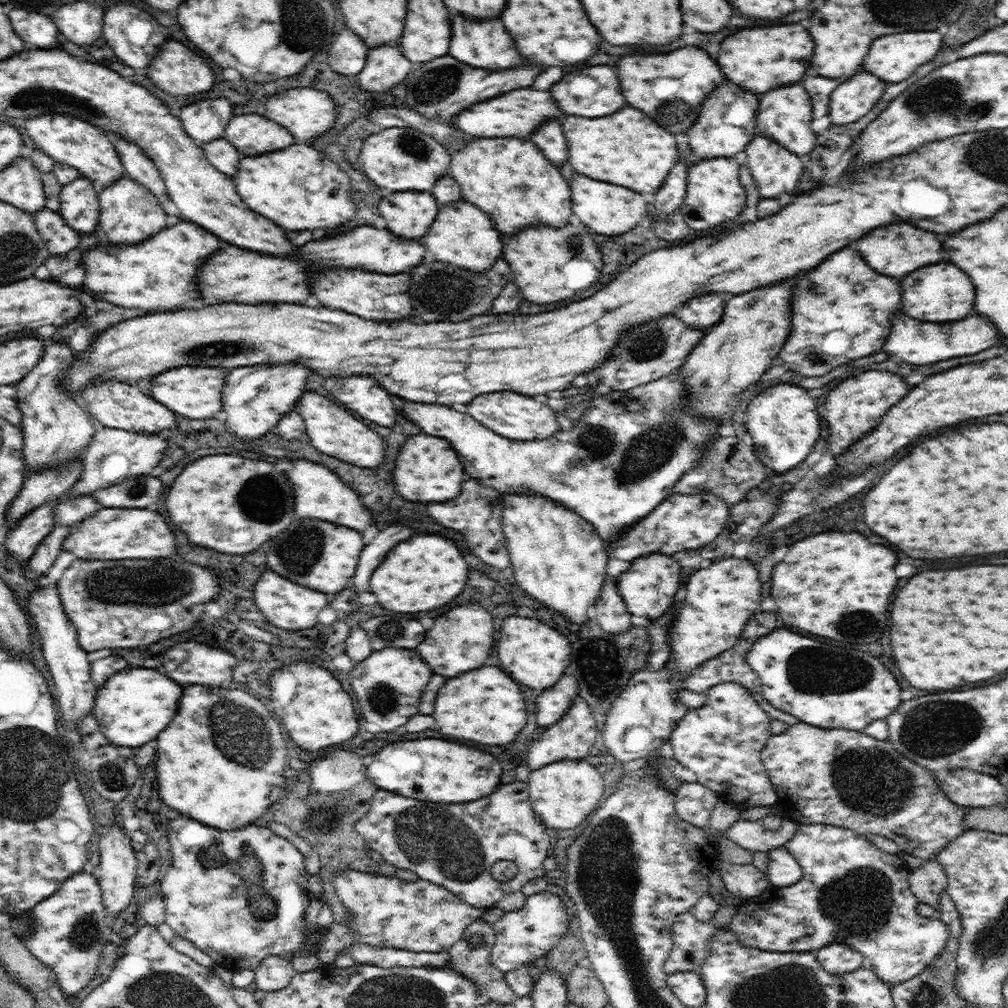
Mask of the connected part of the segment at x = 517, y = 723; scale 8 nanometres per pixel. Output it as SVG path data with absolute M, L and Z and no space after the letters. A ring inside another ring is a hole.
M482 666L450 678L438 692L434 714L438 728L446 736L480 744L506 744L516 738L526 722L526 704L512 678L496 666Z

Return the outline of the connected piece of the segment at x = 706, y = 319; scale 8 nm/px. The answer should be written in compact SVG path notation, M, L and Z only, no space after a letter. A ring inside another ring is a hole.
M720 293L702 294L682 303L673 314L678 315L678 318L681 318L688 326L708 330L720 322L724 307L725 302Z

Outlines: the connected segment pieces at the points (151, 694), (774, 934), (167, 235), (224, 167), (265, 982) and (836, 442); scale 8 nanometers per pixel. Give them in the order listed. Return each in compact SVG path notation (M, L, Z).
M126 668L114 674L102 688L97 687L93 716L102 734L120 746L142 746L154 740L174 718L182 688L168 676L150 668Z
M799 825L785 847L802 867L802 878L794 885L770 886L763 896L744 899L735 907L736 913L724 930L736 934L745 947L811 954L828 943L842 943L859 950L866 959L865 965L890 986L918 976L945 949L950 929L938 920L938 914L925 917L918 912L918 900L909 885L910 865L880 850L868 836L841 826Z
M188 221L166 227L154 238L132 246L94 246L84 254L84 286L104 302L126 308L170 311L198 298L196 274L202 262L220 248L215 234Z
M224 137L215 138L201 146L206 159L218 172L233 178L238 174L238 166L242 158L241 152L236 150Z
M273 956L260 961L255 968L255 983L258 989L264 992L282 990L290 984L295 970L291 957Z
M870 370L860 376L852 376L838 384L826 398L824 406L828 410L826 422L830 428L830 440L828 440L828 449L834 458L840 458L847 454L847 450L855 443L864 439L873 428L883 421L885 415L891 408L902 400L908 394L910 386L898 376L890 374L886 370Z

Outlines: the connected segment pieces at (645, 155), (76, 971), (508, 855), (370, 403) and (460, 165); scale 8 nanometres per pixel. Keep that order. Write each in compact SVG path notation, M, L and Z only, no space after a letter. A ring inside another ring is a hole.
M626 106L604 118L574 118L566 116L564 134L568 142L568 160L574 170L594 180L624 186L633 192L656 194L670 172L670 166L679 160L674 134L658 126L640 110Z
M74 873L57 892L30 909L29 914L34 920L34 931L20 939L54 972L65 995L78 994L95 977L101 952L112 934L113 920L107 915L96 873Z
M526 782L502 784L494 794L468 804L418 802L377 788L368 812L355 824L356 832L365 838L368 848L379 852L385 862L397 869L415 872L420 879L445 886L452 894L478 908L492 907L506 894L521 890L525 882L545 876L543 862L551 848L550 832L546 828L532 810ZM497 860L512 860L518 866L518 873L509 881L494 879L490 870Z
M370 375L331 376L324 380L324 388L346 408L358 416L382 426L394 426L399 414L388 392Z
M475 138L451 156L449 176L460 184L464 200L482 208L502 234L514 236L528 224L566 226L572 214L570 186L528 138Z

